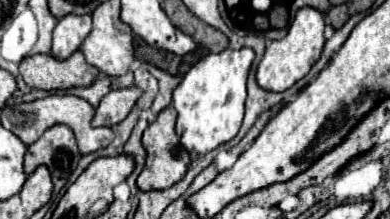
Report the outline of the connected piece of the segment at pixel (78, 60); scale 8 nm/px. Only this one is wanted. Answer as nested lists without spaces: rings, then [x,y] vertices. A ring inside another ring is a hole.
[[[76,51],[72,57],[60,61],[54,59],[52,55],[32,55],[26,57],[20,63],[20,75],[24,79],[24,83],[32,89],[44,89],[44,91],[66,91],[72,87],[88,87],[98,79],[98,69],[88,65],[84,55],[80,51]]]

